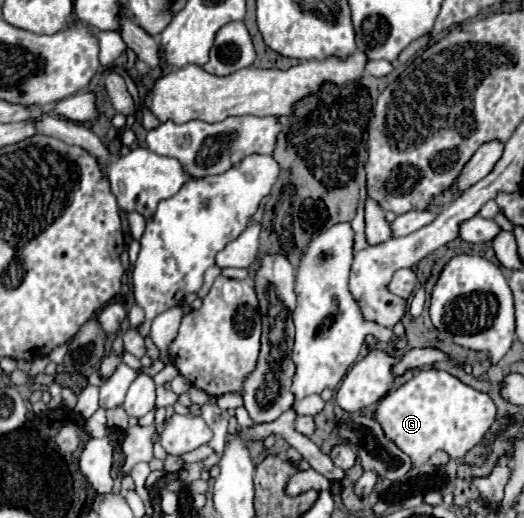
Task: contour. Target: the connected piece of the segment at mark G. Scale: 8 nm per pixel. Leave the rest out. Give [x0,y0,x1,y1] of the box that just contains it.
[374,368,496,466]

